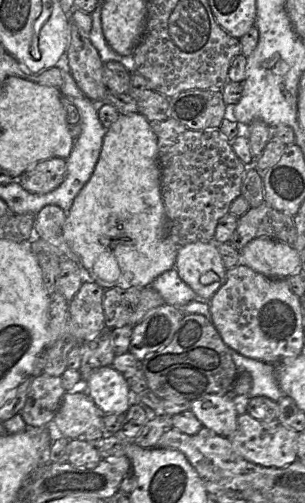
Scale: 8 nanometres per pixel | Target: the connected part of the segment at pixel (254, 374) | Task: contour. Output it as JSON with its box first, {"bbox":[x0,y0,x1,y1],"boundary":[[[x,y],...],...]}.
{"bbox":[231,350,284,402],"boundary":[[[234,350],[231,355],[238,373],[247,372],[252,378],[249,398],[265,396],[278,402],[284,396],[276,379],[275,365],[242,356]]]}

